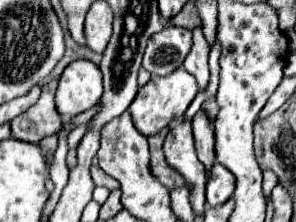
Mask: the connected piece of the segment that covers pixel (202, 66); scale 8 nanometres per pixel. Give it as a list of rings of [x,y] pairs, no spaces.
[[[197,27],[197,29],[193,29],[193,49],[189,51],[187,59],[183,61],[183,67],[197,79],[199,89],[205,89],[207,81],[209,81],[207,57],[209,57],[209,45],[201,33],[201,27]]]

